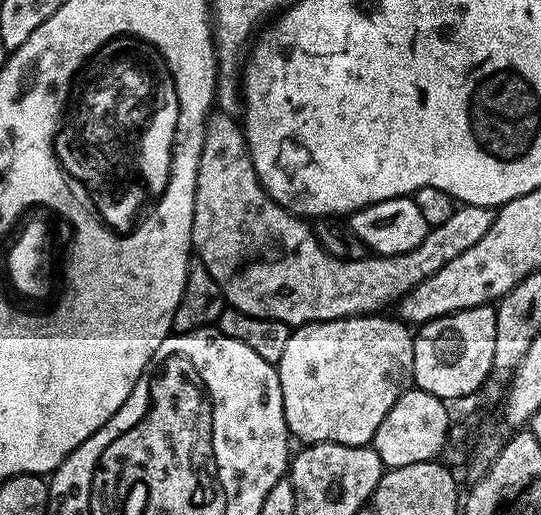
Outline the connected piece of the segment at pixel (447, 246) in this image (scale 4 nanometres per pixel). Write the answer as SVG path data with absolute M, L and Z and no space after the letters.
M217 111L209 116L208 125L206 126L206 142L202 148L202 162L198 164L198 186L194 194L194 226L192 227L192 246L194 249L195 259L200 260L206 266L206 270L210 270L210 278L214 278L214 282L218 282L218 286L222 290L225 301L231 307L242 310L251 316L258 318L270 318L277 320L289 326L299 326L301 324L314 324L321 320L342 320L349 316L363 316L365 314L376 314L384 307L395 305L403 296L407 296L422 282L426 282L426 278L430 278L430 274L434 274L438 270L442 270L442 266L446 266L446 262L454 262L454 258L458 258L458 254L462 254L464 250L470 250L472 246L488 230L496 218L496 212L486 206L478 206L477 204L465 204L457 207L454 214L450 214L447 222L442 222L442 226L437 228L429 228L426 238L418 246L414 246L414 250L410 250L406 254L398 254L397 256L377 256L369 254L362 260L339 260L328 253L318 242L318 238L313 234L311 227L295 212L289 212L287 208L283 208L278 202L274 202L274 198L270 198L270 194L260 185L258 174L254 170L254 162L250 158L250 150L248 143L244 137L244 130L241 121L235 116L228 116L226 113Z

